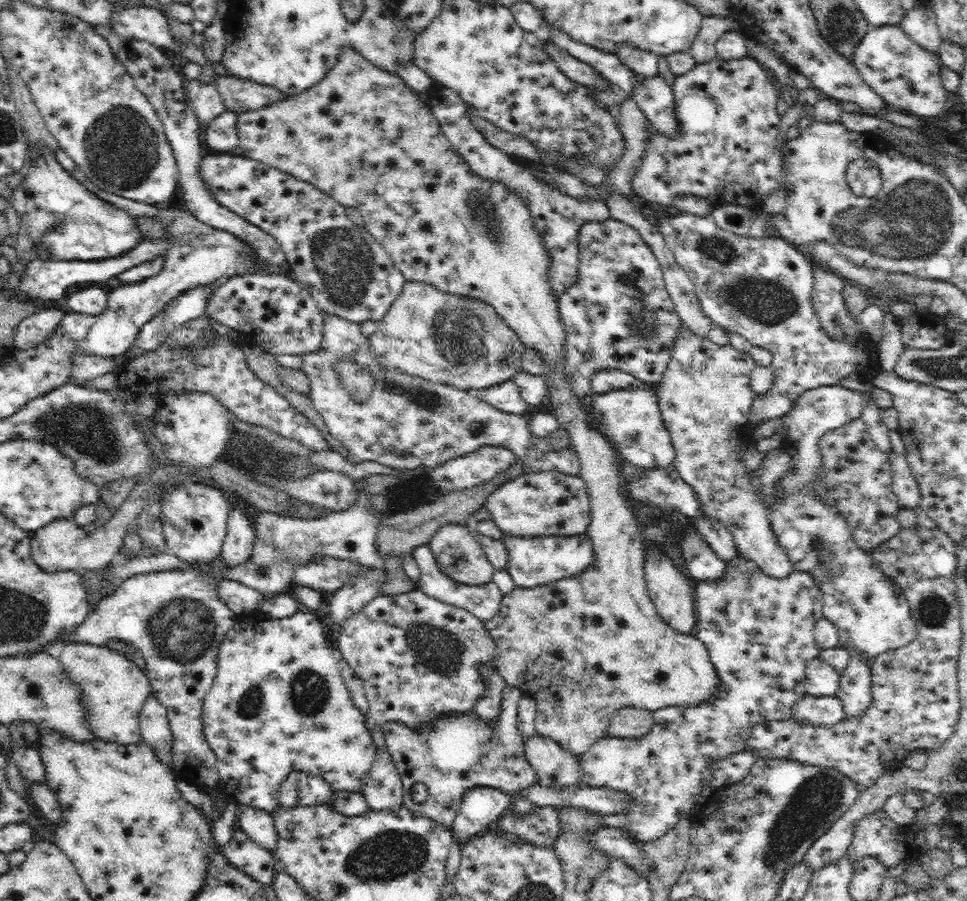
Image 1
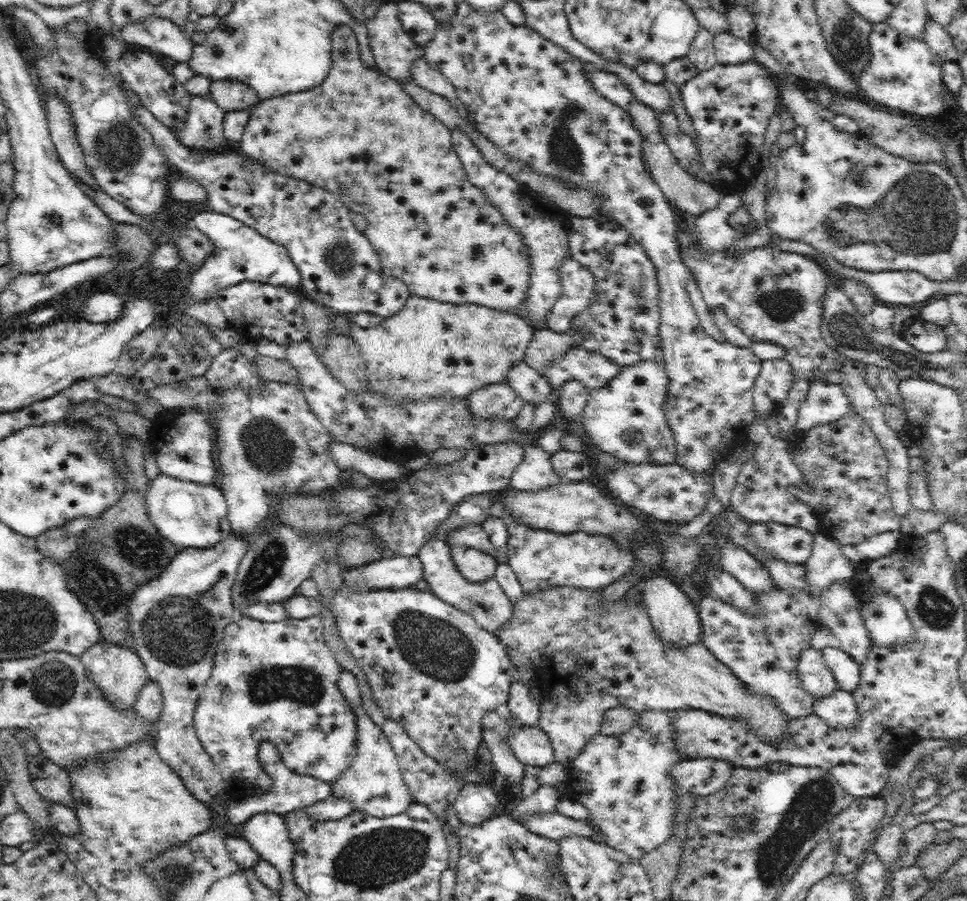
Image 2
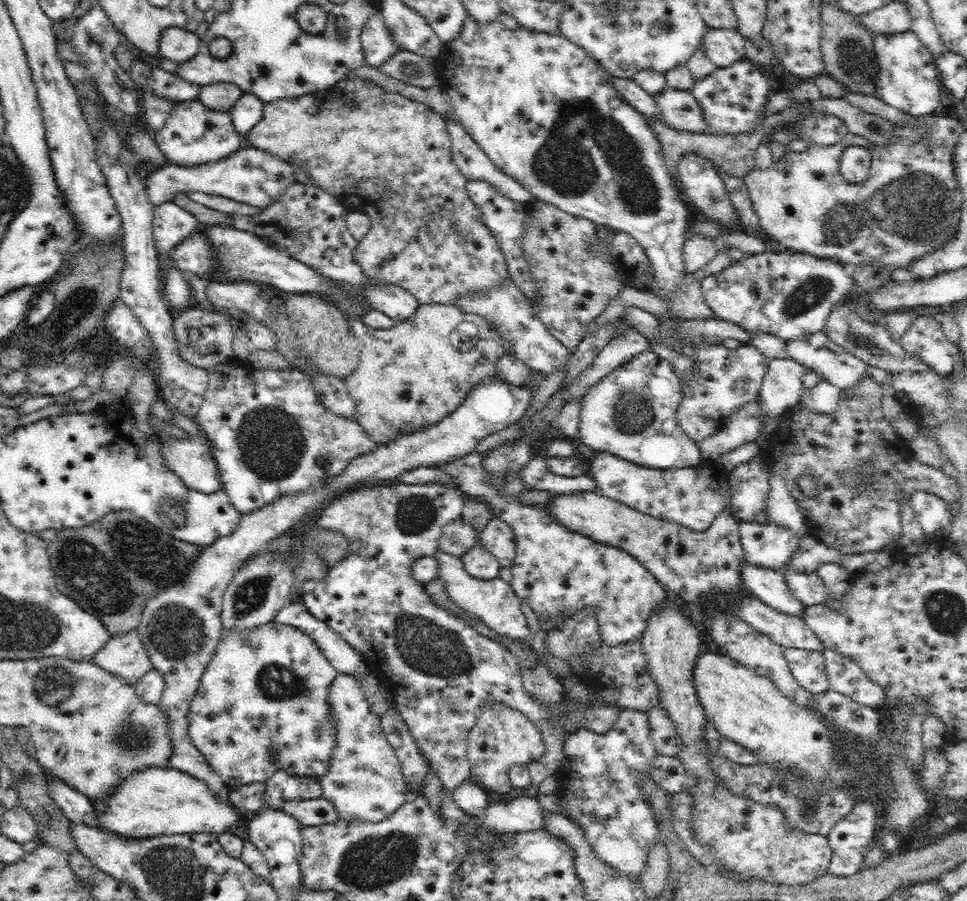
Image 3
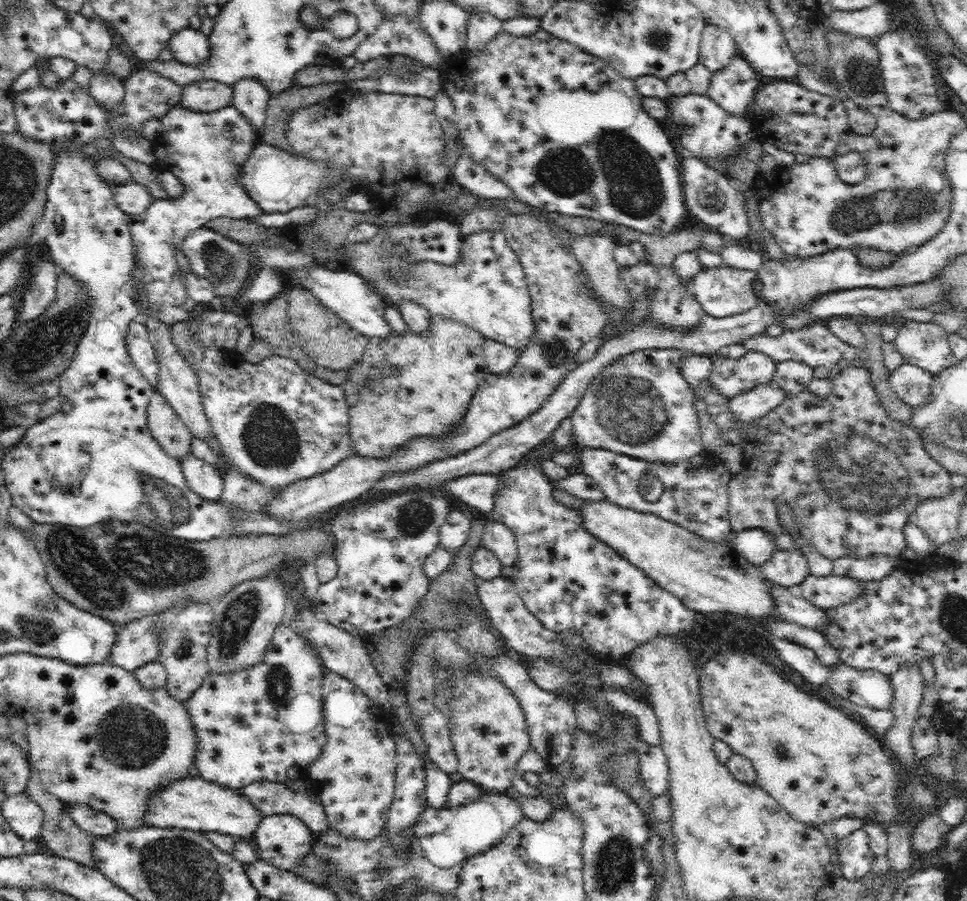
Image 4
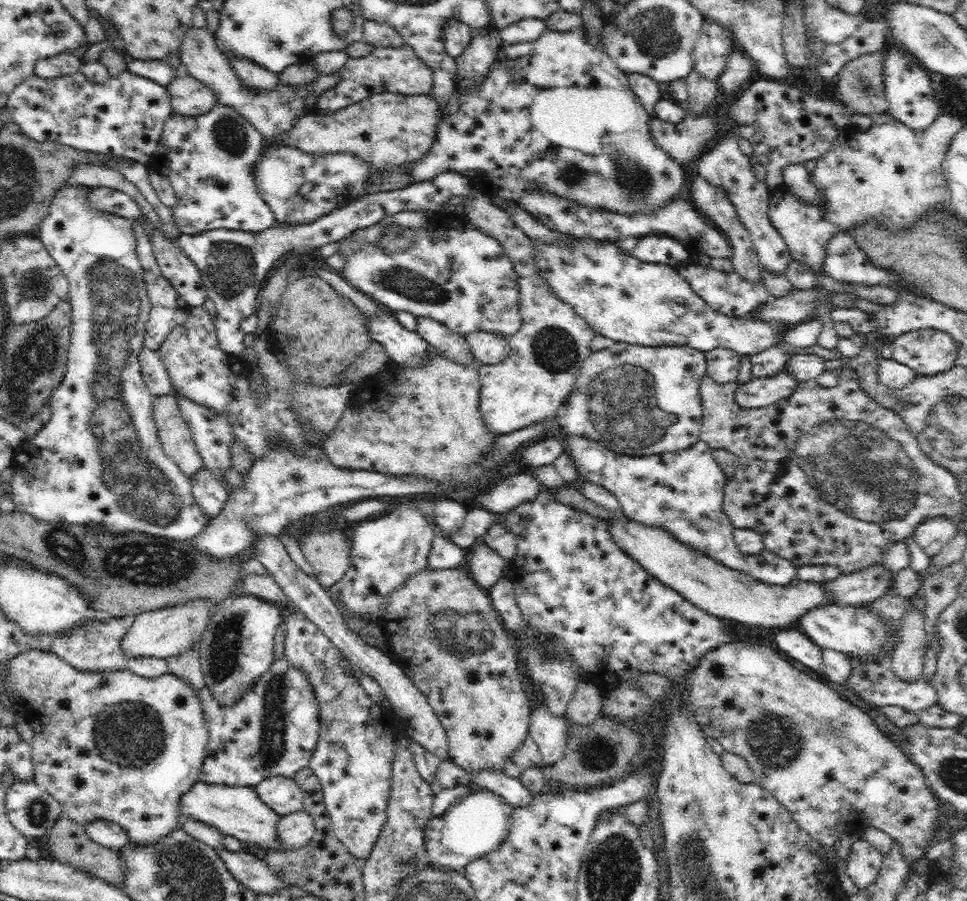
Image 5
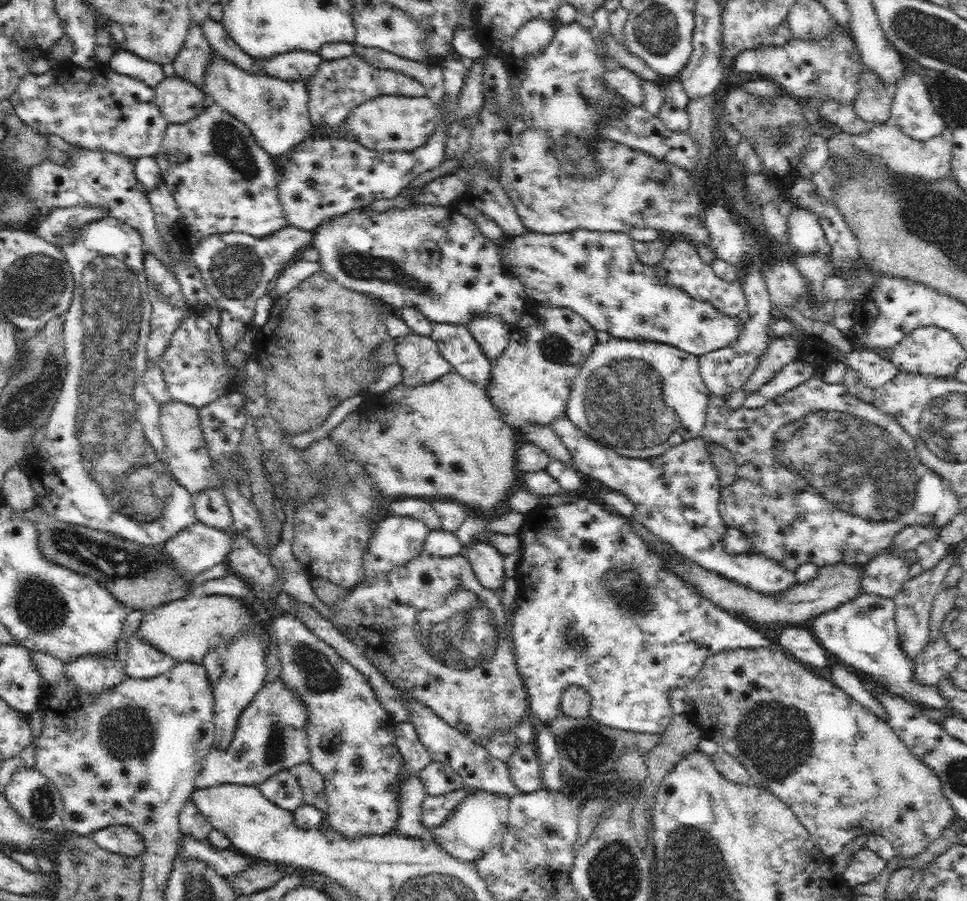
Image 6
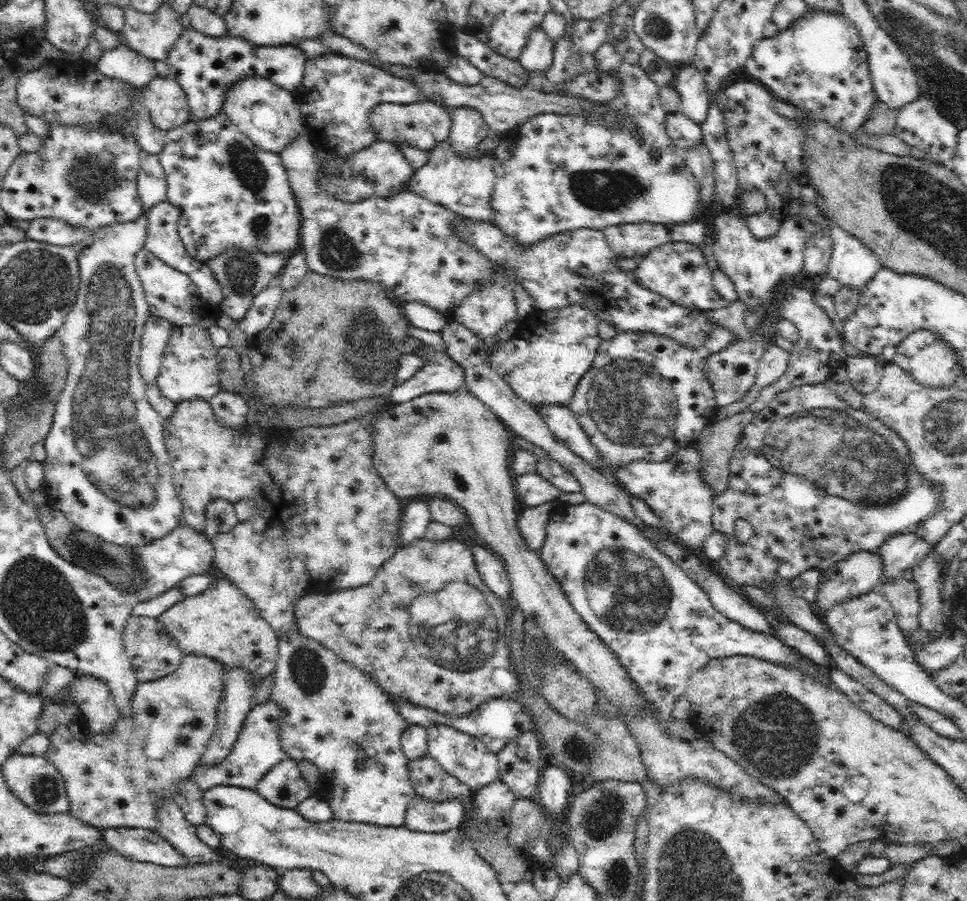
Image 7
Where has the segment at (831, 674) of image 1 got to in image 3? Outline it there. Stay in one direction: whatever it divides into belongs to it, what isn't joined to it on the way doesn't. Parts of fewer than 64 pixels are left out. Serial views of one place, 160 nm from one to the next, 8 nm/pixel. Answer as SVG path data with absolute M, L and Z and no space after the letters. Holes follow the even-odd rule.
M785 648L785 657L798 684L814 696L829 689L825 673L824 655L818 650Z

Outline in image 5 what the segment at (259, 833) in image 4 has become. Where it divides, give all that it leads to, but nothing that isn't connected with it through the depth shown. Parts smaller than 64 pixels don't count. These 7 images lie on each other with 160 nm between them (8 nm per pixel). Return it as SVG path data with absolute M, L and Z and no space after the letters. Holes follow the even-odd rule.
M306 810L280 816L276 834L277 848L273 851L288 852L306 846L314 836L315 825Z

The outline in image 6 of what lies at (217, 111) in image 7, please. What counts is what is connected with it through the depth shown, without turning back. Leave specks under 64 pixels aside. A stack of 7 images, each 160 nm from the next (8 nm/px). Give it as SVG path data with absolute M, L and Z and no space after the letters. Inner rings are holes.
M192 19L186 40L173 62L175 74L204 90L204 70L214 53L217 52L210 46L202 27ZM292 51L258 59L264 73L288 81L307 82L319 69L323 58L317 52Z

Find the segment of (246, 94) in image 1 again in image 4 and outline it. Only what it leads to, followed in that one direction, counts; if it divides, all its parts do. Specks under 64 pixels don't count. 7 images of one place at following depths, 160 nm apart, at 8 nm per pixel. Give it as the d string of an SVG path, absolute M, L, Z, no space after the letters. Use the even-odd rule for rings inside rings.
M218 81L191 82L183 87L181 105L200 113L220 110L233 100L233 87Z

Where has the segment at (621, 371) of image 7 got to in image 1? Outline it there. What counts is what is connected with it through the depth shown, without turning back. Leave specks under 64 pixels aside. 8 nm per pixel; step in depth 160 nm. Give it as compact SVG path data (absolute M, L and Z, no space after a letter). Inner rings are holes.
M640 381L640 386L594 394L590 411L591 415L601 420L605 436L612 441L622 461L642 466L645 470L673 465L676 455L659 409L656 391L652 387L656 385Z

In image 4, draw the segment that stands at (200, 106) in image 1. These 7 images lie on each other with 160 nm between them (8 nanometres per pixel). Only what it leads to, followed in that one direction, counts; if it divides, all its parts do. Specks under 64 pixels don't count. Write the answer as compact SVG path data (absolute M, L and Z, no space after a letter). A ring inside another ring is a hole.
M179 103L168 110L168 113L161 119L161 123L162 130L154 141L154 145L163 161L163 168L180 179L185 191L177 199L155 199L146 212L132 216L129 227L135 250L135 260L141 268L143 289L147 294L148 303L152 307L152 317L171 326L189 320L191 312L197 305L187 295L183 274L181 274L178 263L173 261L174 244L180 244L185 236L188 236L193 230L206 226L214 218L240 218L252 221L252 218L260 216L263 212L240 183L241 167L260 141L261 130L252 127L246 116L232 104L212 113L200 113Z

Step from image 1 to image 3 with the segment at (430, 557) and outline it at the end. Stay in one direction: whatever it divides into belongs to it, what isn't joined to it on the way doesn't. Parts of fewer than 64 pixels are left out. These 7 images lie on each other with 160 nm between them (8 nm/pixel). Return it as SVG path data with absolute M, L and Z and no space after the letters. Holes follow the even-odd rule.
M441 549L434 554L434 558L438 561L438 577L446 582L446 591L448 591L450 600L464 609L470 618L474 617L484 621L484 624L493 628L497 633L506 635L515 642L532 644L532 634L526 623L526 617L520 609L521 600L518 599L510 583L504 582L499 576L490 581L474 578L464 568L461 557L448 554Z

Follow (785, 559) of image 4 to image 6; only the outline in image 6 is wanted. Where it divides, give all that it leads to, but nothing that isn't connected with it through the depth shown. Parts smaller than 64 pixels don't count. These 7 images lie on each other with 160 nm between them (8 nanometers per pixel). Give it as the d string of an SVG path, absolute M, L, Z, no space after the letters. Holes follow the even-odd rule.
M566 413L552 421L551 425L572 456L571 466L581 476L598 480L603 487L628 497L636 507L634 514L637 521L652 534L670 543L683 558L770 597L782 595L797 583L794 572L763 554L727 553L723 538L728 526L719 513L723 486L710 457L708 443L702 437L665 449L661 456L640 459L621 456L616 450L600 445L578 429Z

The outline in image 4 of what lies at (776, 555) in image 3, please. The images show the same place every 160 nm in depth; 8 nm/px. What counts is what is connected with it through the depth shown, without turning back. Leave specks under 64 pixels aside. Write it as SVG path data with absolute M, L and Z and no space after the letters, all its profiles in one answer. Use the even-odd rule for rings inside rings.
M762 528L742 529L734 533L733 547L755 567L762 567L777 550L771 532Z

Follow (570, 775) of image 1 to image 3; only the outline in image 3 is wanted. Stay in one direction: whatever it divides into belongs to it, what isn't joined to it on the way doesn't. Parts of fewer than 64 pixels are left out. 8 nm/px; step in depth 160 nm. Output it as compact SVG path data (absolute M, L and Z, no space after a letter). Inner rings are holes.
M486 701L471 728L467 757L475 781L497 793L510 793L513 788L508 776L510 766L527 765L530 761L538 761L544 749L543 734L524 713L496 701Z

